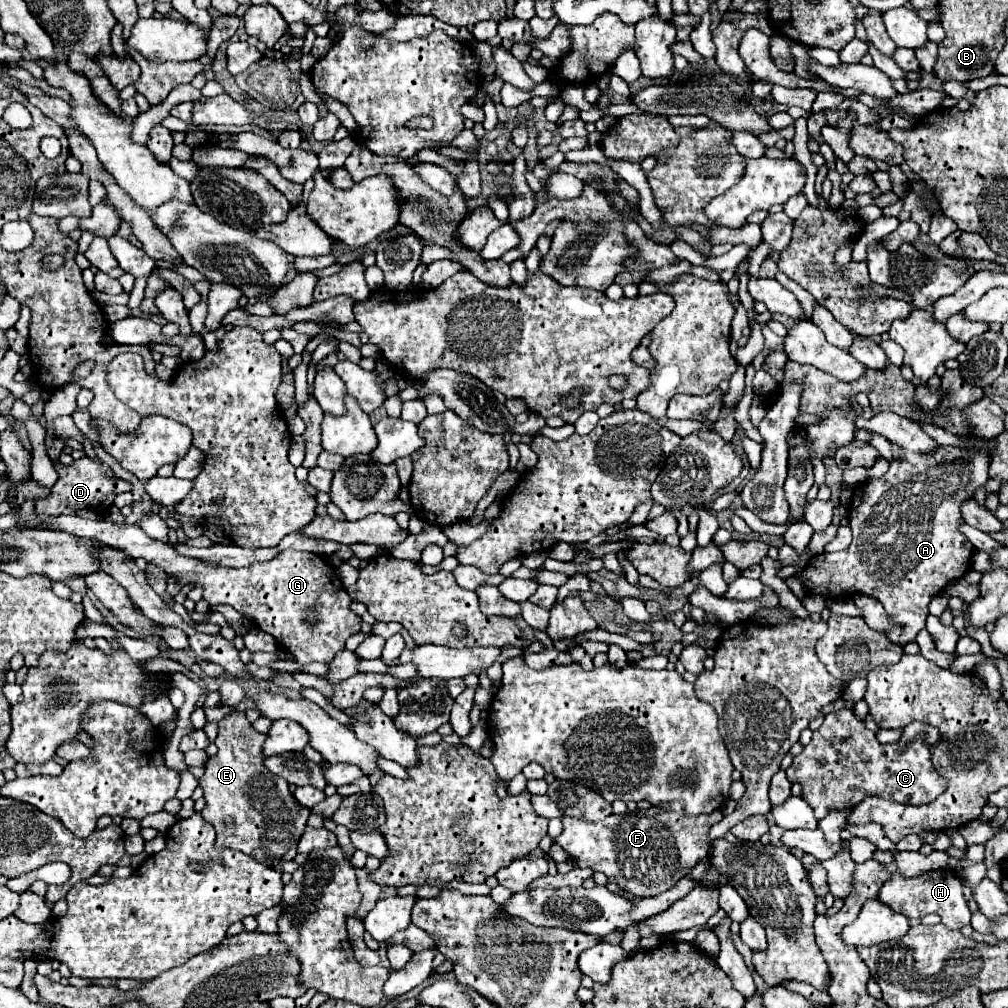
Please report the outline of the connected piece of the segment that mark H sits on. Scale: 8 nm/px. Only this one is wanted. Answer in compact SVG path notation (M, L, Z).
M937 869L925 875L917 875L917 877L905 877L901 873L891 873L891 879L887 879L885 885L879 889L877 899L889 905L893 911L903 913L909 919L921 919L927 913L937 913L943 925L949 929L961 929L969 925L969 919L971 919L971 911L963 895L963 881L953 869L945 869L945 871Z

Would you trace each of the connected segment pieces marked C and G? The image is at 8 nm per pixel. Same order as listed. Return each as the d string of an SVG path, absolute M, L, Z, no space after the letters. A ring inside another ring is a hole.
M841 709L825 715L823 725L813 731L811 743L803 747L785 773L791 783L801 785L801 797L813 807L817 819L823 819L831 811L849 815L855 805L871 795L897 803L921 805L945 791L947 781L937 775L931 765L929 747L919 737L909 743L903 753L897 753L895 747L895 743L881 745L875 733L871 733L851 709Z
M33 513L35 527L57 529L65 533L73 533L79 537L93 537L101 539L105 545L113 545L123 549L129 557L137 559L143 557L147 563L159 567L167 577L179 581L181 587L203 589L203 599L215 609L217 605L231 605L243 617L251 619L257 629L269 633L277 645L285 647L297 663L331 663L333 657L345 649L345 641L359 633L361 617L351 611L351 597L347 595L345 587L337 579L335 567L327 557L307 553L307 551L293 551L287 549L277 555L277 559L265 563L251 563L249 567L229 569L229 567L213 567L201 559L183 557L175 551L173 545L151 539L139 523L113 523L107 519L85 519L77 515L57 515L41 519ZM315 607L319 617L315 625L305 621L303 611Z

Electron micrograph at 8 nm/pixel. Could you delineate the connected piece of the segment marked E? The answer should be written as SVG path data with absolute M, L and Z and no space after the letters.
M233 711L223 717L215 739L219 751L215 757L207 759L199 787L203 787L203 797L207 801L201 815L215 827L217 845L239 849L259 863L273 867L281 861L295 859L297 843L307 827L307 817L311 811L293 799L285 779L267 771L263 763L265 739L267 735L255 731L245 713Z

